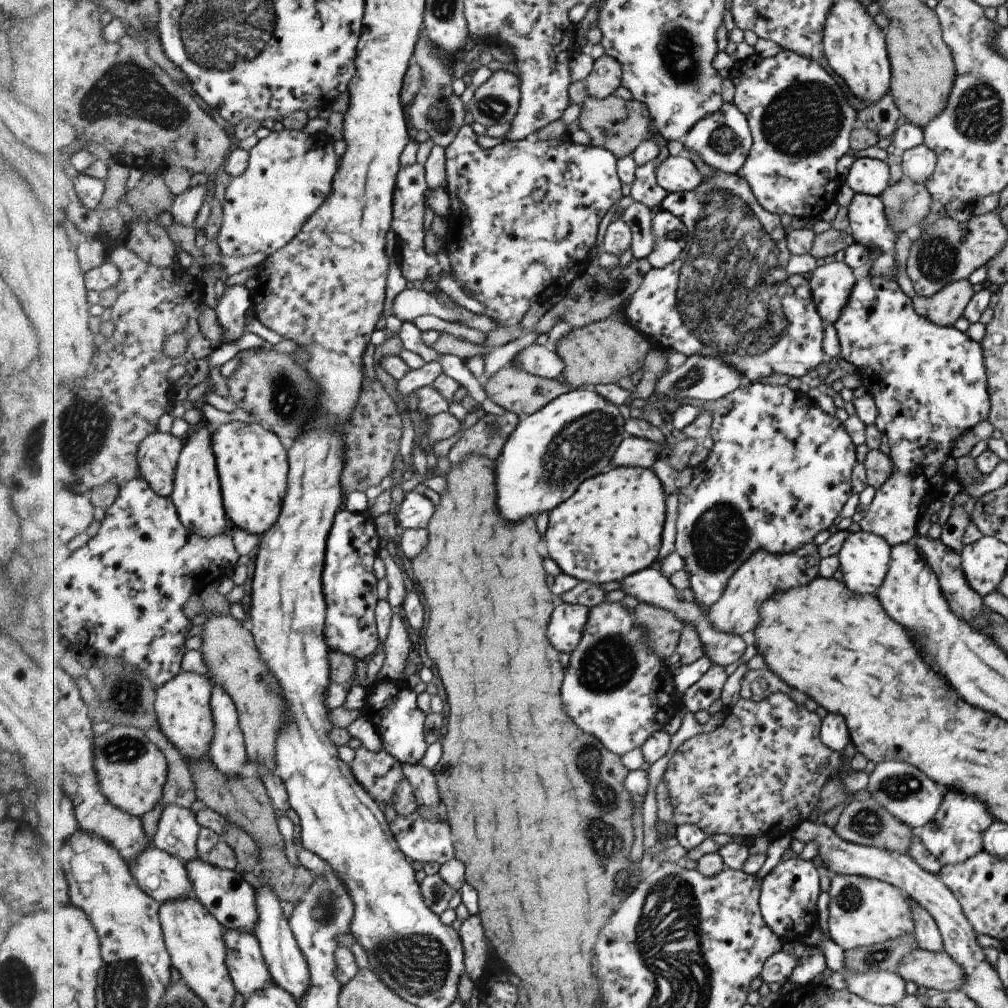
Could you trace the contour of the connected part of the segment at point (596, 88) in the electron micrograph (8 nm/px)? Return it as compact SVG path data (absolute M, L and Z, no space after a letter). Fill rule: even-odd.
M604 54L595 61L586 81L592 97L606 100L624 86L624 66L616 57Z

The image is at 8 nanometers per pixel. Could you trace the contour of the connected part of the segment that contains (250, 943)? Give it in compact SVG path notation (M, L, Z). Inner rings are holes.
M228 929L226 944L232 978L245 998L275 982L260 939L255 934Z

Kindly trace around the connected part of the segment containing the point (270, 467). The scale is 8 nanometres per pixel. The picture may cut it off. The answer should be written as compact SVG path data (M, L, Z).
M233 421L221 425L214 435L214 448L218 458L220 478L223 480L223 492L230 521L235 528L263 534L278 524L287 499L291 480L290 450L286 450L282 437L262 423Z

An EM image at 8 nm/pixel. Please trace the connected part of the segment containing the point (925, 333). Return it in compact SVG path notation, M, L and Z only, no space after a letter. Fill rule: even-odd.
M867 274L861 280L855 280L854 290L851 292L850 299L848 299L847 307L840 312L840 319L834 322L834 328L838 333L840 341L840 358L844 358L846 362L850 362L860 373L869 373L870 380L873 386L870 389L873 396L876 408L878 409L878 416L874 421L874 425L881 434L880 452L884 452L886 456L890 456L892 460L892 474L890 478L877 488L875 496L870 505L862 510L862 518L859 526L862 531L876 534L880 538L888 541L891 547L897 544L902 544L908 541L913 542L916 535L916 526L920 515L925 514L927 507L934 500L939 500L943 493L944 486L948 483L950 476L946 475L943 470L943 464L952 454L955 442L960 439L966 431L970 430L978 423L989 420L989 410L991 403L989 402L989 392L986 376L986 367L984 364L984 354L982 354L982 346L979 342L972 340L966 333L960 332L954 326L938 326L934 322L930 322L928 317L918 316L913 307L913 299L908 297L898 287L895 278L886 278L886 276L870 276Z

